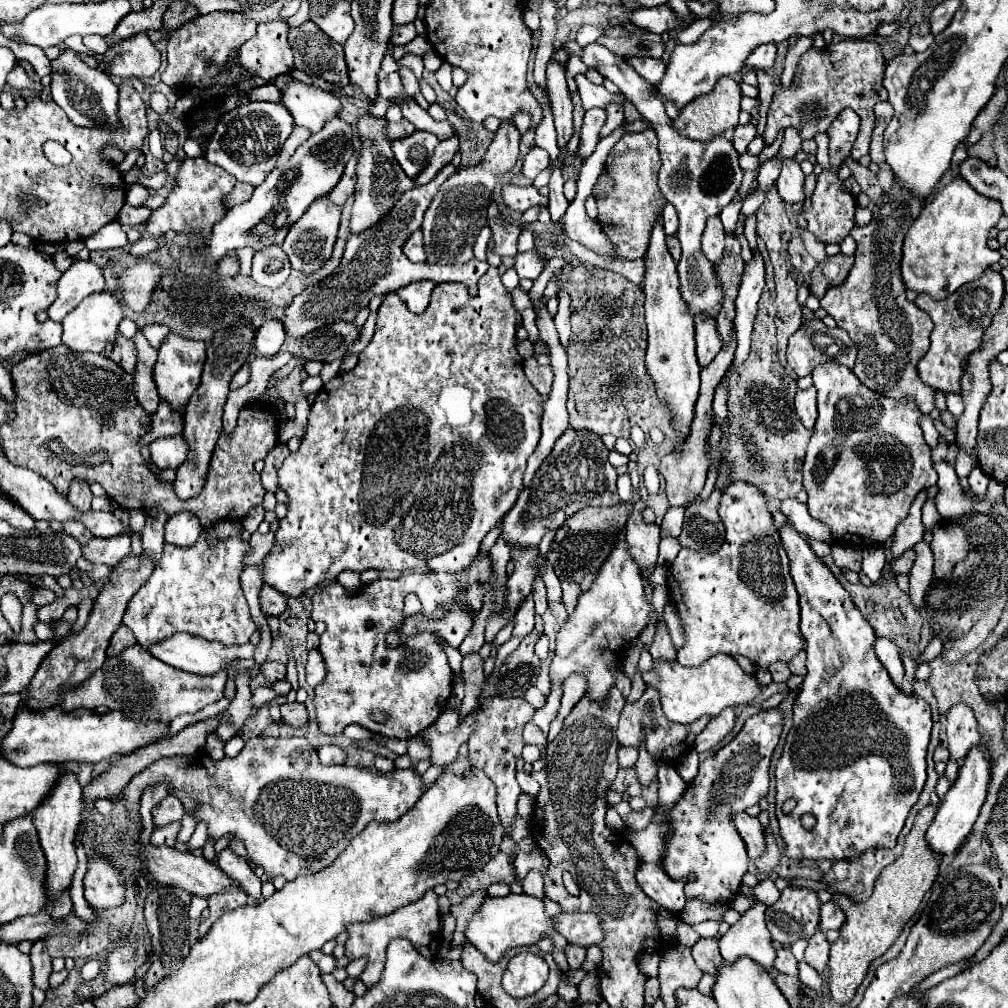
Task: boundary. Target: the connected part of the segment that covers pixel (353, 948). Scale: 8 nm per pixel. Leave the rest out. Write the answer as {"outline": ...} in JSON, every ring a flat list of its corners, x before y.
{"outline":[[428,890,420,900,394,910,392,914,384,914,384,918,372,918,372,922,354,922,346,926,348,932,348,940,346,940,346,956,348,960,358,960,358,958,368,958,368,964,364,968,364,972,360,974,360,980,366,986,376,984,376,980,380,980,382,970,384,970,384,962,386,962,386,946,392,938,400,936,412,942,412,946,426,958,436,958,438,946,440,946,440,912,438,912,438,904,436,904,436,894,432,890]]}

